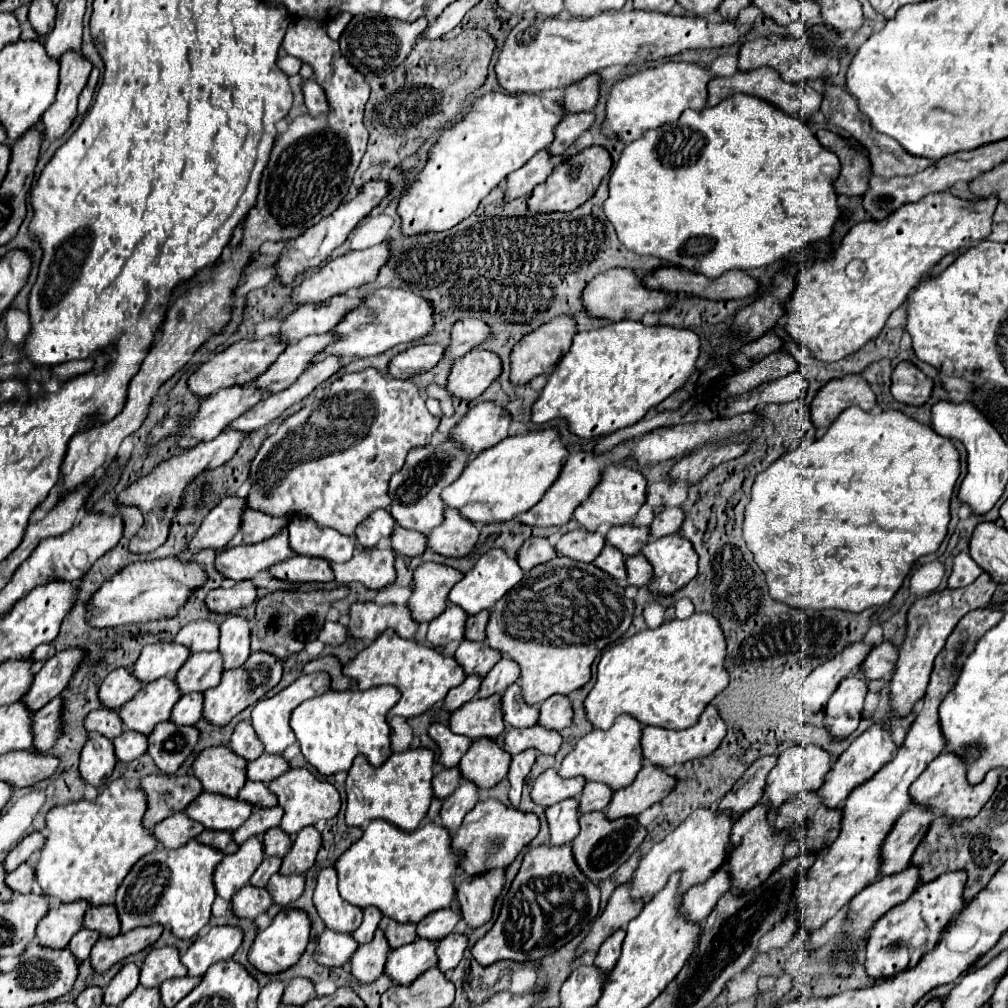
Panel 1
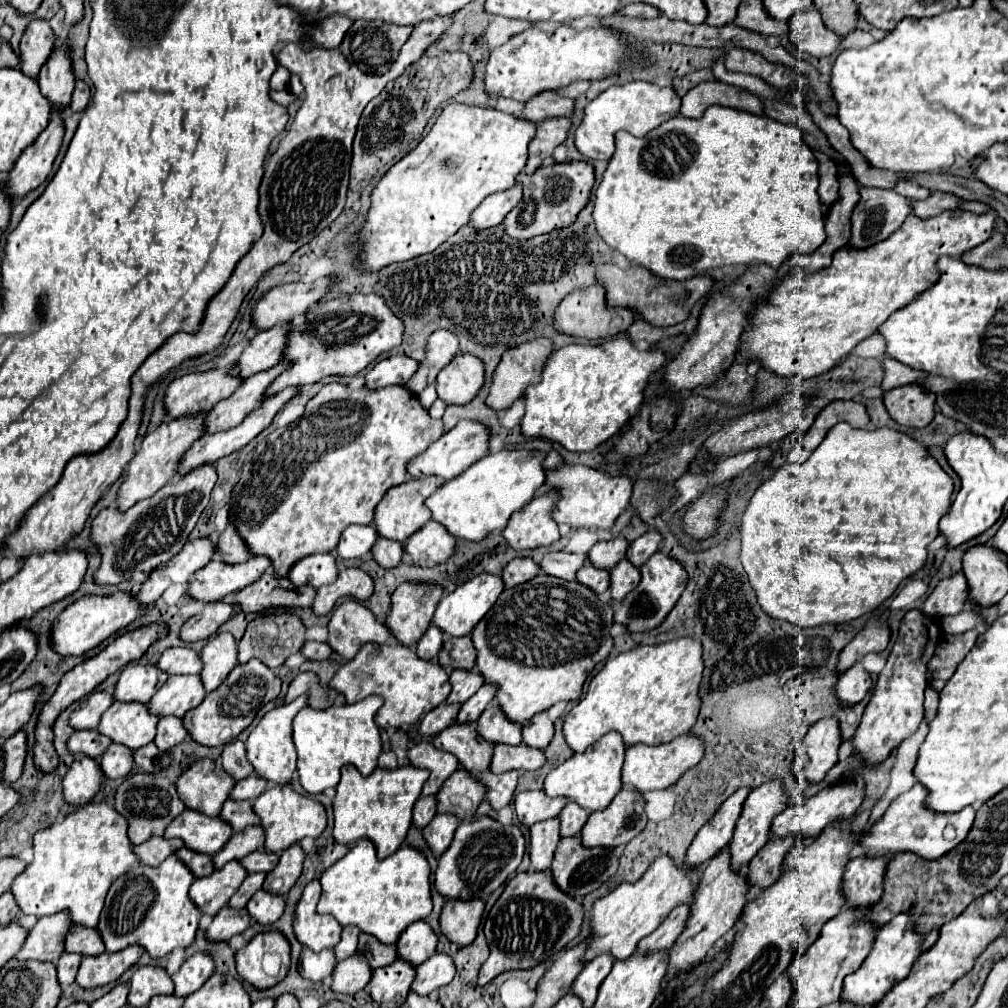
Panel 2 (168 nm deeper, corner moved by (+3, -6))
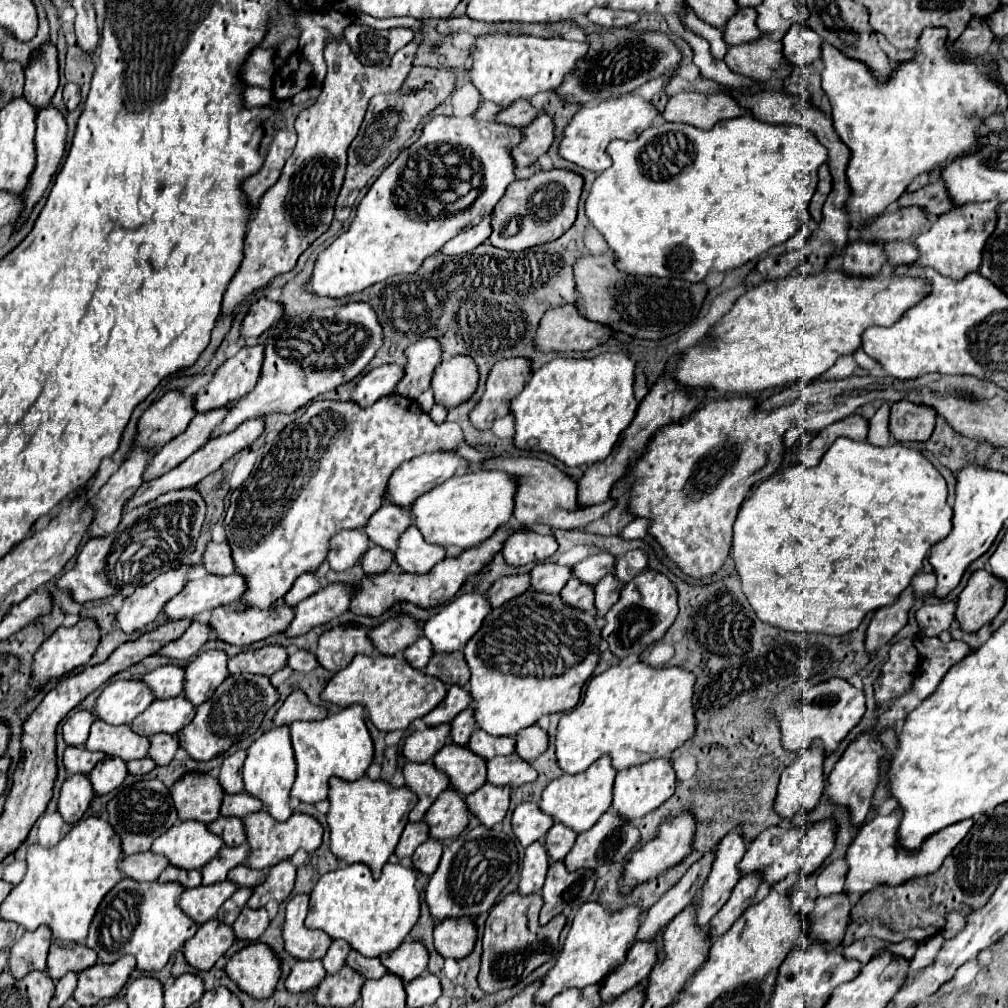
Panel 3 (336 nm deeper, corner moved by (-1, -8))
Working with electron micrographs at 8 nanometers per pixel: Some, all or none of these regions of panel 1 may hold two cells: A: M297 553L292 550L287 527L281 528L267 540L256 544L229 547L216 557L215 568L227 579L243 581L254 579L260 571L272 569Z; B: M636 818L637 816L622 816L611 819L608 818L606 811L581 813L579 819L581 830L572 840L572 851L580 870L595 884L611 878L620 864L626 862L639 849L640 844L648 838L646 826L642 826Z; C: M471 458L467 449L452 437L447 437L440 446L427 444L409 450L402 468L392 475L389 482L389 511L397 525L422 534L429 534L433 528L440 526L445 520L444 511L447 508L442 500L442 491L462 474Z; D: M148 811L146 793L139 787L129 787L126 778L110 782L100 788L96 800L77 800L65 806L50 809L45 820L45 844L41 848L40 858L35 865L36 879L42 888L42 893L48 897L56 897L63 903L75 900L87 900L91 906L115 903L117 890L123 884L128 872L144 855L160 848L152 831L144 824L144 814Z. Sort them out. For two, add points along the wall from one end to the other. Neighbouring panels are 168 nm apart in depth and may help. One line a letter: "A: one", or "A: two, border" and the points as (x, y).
A: one
B: one
C: one
D: one

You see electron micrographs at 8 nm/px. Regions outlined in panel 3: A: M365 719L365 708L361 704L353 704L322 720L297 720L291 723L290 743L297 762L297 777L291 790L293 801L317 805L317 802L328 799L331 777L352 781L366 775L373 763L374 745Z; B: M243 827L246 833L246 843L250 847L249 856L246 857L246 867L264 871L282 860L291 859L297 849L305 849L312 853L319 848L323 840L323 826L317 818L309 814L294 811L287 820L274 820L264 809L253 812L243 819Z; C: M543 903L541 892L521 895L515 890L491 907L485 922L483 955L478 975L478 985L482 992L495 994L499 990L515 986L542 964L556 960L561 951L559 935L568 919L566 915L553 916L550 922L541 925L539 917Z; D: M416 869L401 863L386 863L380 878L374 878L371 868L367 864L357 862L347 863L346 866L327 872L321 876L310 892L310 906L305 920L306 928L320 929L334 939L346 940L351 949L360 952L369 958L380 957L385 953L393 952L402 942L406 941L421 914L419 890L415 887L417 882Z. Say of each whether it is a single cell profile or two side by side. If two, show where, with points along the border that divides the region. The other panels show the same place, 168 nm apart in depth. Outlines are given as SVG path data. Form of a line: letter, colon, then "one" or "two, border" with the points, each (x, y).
A: one
B: one
C: one
D: one

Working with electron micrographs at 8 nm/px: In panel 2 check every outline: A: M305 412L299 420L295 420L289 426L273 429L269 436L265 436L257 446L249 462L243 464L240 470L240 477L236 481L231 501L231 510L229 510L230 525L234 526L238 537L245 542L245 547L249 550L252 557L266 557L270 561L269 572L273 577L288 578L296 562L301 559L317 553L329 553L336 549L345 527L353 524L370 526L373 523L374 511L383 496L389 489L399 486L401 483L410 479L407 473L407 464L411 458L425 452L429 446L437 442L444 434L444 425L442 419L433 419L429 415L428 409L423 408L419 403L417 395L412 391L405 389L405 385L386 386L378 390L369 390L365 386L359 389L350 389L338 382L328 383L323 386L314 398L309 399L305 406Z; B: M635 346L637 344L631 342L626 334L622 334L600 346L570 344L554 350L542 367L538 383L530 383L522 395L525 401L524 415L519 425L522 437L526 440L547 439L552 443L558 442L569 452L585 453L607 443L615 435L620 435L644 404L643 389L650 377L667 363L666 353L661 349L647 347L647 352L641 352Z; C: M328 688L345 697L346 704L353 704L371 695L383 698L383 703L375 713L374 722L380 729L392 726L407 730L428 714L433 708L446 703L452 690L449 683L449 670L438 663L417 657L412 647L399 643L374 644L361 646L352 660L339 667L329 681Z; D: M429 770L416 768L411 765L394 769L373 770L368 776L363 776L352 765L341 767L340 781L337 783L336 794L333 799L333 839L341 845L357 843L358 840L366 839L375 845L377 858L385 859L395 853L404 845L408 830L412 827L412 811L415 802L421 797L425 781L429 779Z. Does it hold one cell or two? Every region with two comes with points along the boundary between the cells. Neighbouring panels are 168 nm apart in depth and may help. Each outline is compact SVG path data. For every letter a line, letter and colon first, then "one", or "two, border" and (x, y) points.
A: one
B: one
C: one
D: one

